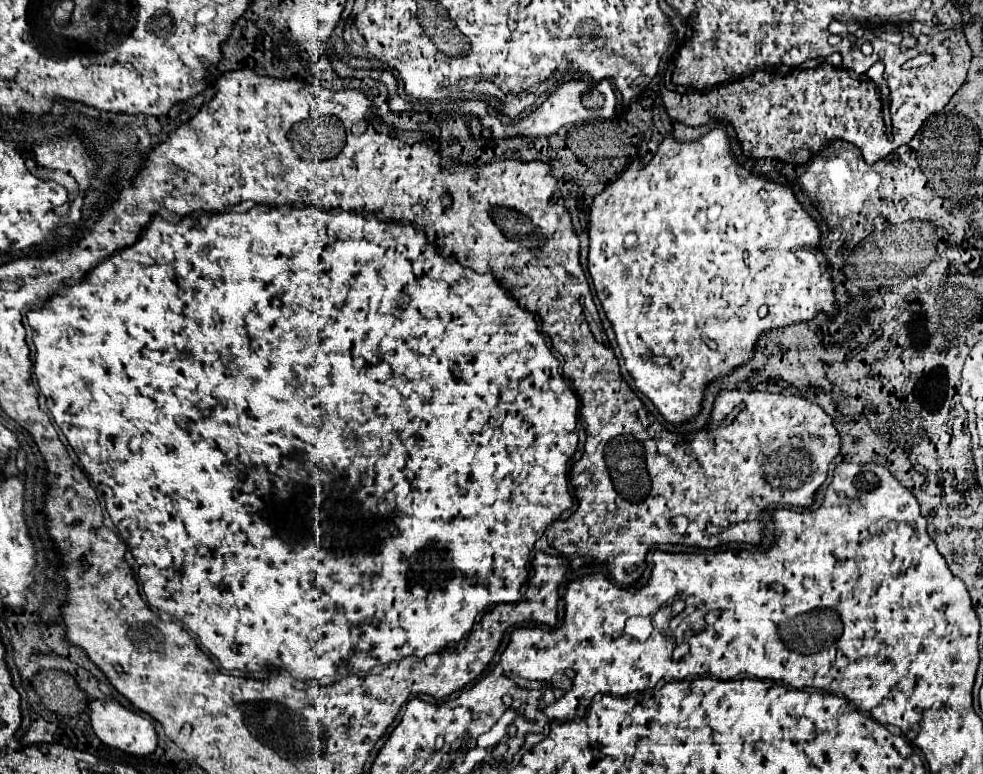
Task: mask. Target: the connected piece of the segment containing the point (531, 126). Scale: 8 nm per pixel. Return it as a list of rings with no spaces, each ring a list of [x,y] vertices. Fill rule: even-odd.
[[[570,81],[558,87],[556,93],[552,93],[534,113],[524,117],[522,121],[504,127],[506,137],[514,135],[526,135],[526,137],[550,137],[558,133],[566,125],[578,125],[586,119],[610,119],[616,115],[616,105],[614,105],[614,91],[610,81],[600,81],[596,85],[588,85],[582,81]]]

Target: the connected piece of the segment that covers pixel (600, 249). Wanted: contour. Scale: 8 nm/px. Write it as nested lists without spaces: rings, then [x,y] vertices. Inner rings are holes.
[[[722,127],[712,129],[706,133],[702,139],[692,141],[692,143],[678,143],[672,137],[664,139],[664,143],[658,147],[656,155],[652,161],[644,167],[640,163],[634,163],[630,169],[626,169],[620,179],[616,179],[612,185],[608,185],[600,195],[594,197],[592,203],[592,213],[590,213],[590,255],[588,255],[588,271],[592,275],[592,283],[596,287],[598,299],[606,311],[608,321],[614,327],[616,341],[620,347],[620,353],[624,357],[626,369],[630,371],[638,391],[642,391],[664,415],[666,421],[670,423],[682,423],[686,419],[692,419],[700,411],[700,401],[704,387],[714,381],[720,375],[730,373],[734,367],[746,363],[752,357],[752,347],[762,331],[782,327],[786,323],[798,323],[798,321],[810,321],[818,311],[824,311],[828,315],[836,313],[834,307],[834,295],[832,295],[832,283],[830,283],[830,267],[828,261],[822,253],[816,251],[820,239],[818,225],[810,219],[810,215],[800,207],[796,201],[794,193],[784,187],[770,183],[746,169],[740,169],[736,161],[730,157],[730,147],[726,139],[726,131]],[[710,205],[720,205],[722,215],[716,221],[708,219],[708,209]],[[628,233],[636,233],[638,241],[636,247],[626,249],[624,247],[624,237]],[[766,305],[768,315],[760,317],[758,307]]]

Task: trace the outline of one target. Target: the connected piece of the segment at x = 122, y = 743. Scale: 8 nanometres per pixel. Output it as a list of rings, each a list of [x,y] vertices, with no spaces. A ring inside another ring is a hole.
[[[116,701],[90,703],[92,727],[98,739],[132,755],[150,755],[158,745],[154,725]]]

